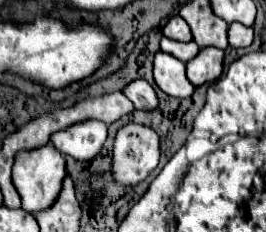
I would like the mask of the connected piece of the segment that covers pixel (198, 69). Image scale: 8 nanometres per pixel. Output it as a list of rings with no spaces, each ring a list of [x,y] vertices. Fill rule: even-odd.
[[[204,47],[194,59],[186,63],[186,75],[194,83],[194,87],[212,83],[222,75],[222,61],[224,61],[222,49]]]

